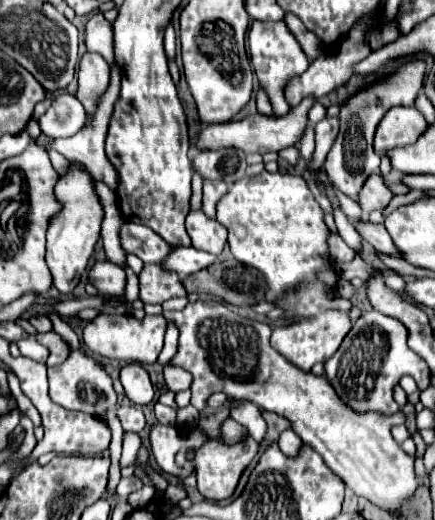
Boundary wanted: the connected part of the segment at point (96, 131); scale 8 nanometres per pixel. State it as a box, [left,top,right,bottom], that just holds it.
[49,65,119,191]

